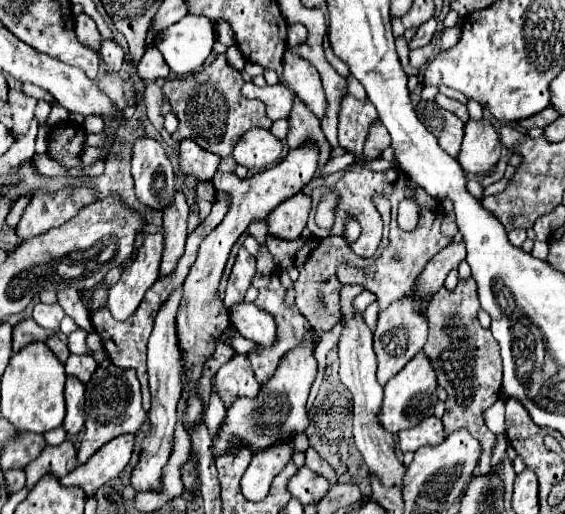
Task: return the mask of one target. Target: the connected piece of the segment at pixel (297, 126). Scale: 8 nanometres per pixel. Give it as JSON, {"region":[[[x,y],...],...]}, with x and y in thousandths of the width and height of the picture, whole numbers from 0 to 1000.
{"region":[[[524,189],[524,208],[517,208],[510,235],[513,235],[513,251],[506,263],[510,286],[527,286],[538,274],[559,278],[566,286],[566,321],[563,325],[573,325],[584,309],[584,278],[577,274],[566,251],[563,228],[552,224],[552,216],[545,216],[545,208]]]}

